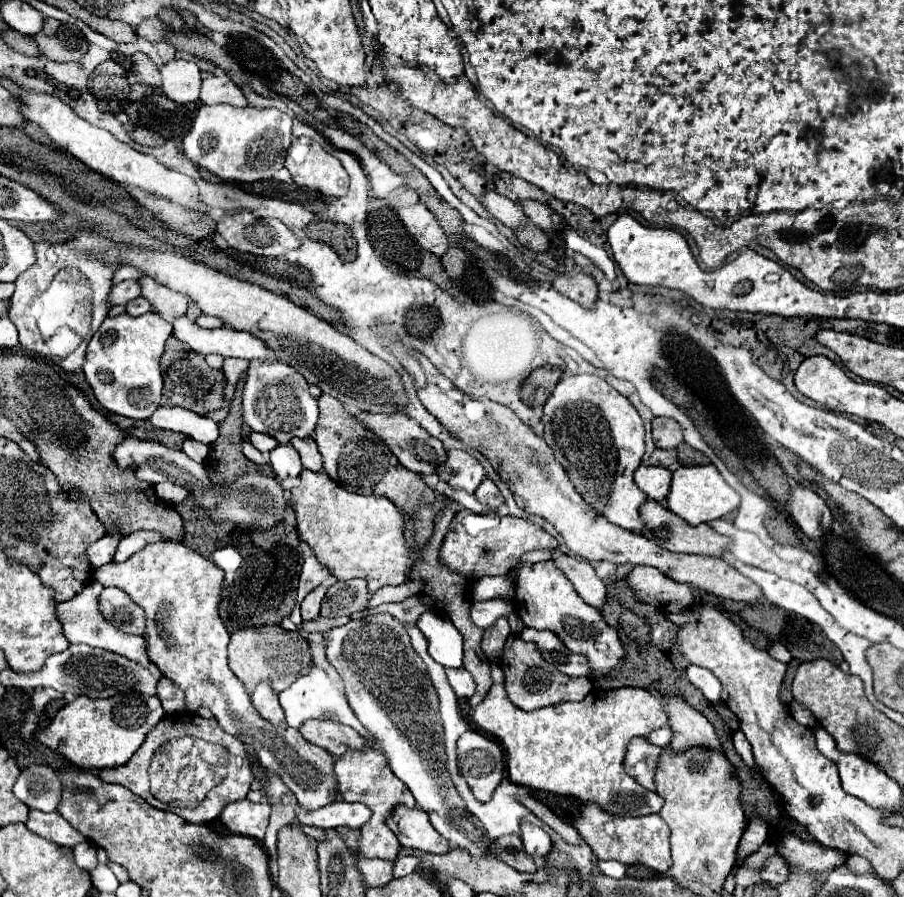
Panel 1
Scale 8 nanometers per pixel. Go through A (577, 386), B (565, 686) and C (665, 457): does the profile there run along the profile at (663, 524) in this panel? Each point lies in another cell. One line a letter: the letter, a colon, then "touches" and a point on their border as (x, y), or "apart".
A: touches (639, 515)
B: apart
C: apart

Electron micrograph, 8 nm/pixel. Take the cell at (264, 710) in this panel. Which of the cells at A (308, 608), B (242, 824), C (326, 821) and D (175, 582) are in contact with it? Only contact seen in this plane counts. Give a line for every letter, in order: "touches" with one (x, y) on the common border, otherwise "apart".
A: apart
B: apart
C: apart
D: touches (260, 715)

